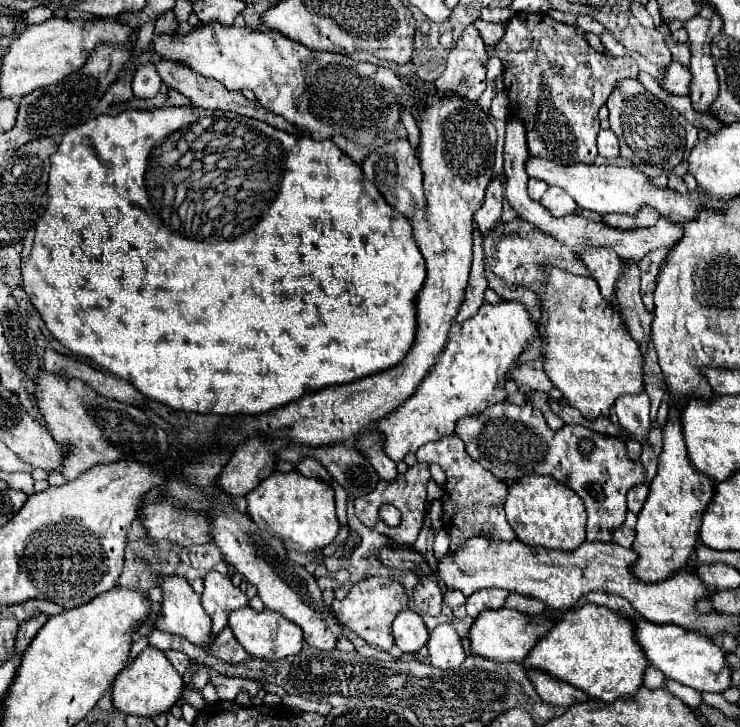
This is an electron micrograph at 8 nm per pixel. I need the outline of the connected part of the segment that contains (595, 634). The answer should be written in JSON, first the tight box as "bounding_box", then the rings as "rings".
{"bounding_box":[524,605,648,701],"rings":[[[584,605],[582,609],[566,611],[556,623],[548,637],[540,639],[538,645],[524,659],[526,669],[542,669],[556,679],[562,679],[586,695],[614,701],[622,695],[634,695],[648,667],[648,659],[634,635],[634,619],[618,615],[600,605]]]}

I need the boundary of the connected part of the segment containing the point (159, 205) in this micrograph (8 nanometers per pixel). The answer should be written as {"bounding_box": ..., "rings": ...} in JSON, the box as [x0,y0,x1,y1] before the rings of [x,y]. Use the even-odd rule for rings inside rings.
{"bounding_box":[22,107,426,415],"rings":[[[160,107],[160,109],[128,109],[120,115],[98,115],[94,117],[92,121],[86,121],[74,129],[70,129],[58,149],[50,155],[50,181],[48,181],[48,191],[46,191],[46,205],[42,207],[40,211],[40,217],[36,221],[36,225],[26,233],[24,237],[24,251],[22,251],[22,277],[24,277],[24,291],[28,293],[30,301],[34,303],[34,307],[40,311],[46,327],[50,329],[50,333],[66,347],[70,349],[74,355],[84,355],[86,359],[90,359],[92,363],[96,363],[98,367],[130,381],[132,385],[136,385],[138,391],[142,391],[142,395],[146,397],[152,397],[154,401],[160,401],[160,403],[166,403],[170,405],[172,409],[182,409],[182,411],[196,411],[196,413],[216,413],[216,415],[260,415],[260,413],[266,413],[266,411],[272,411],[272,409],[278,409],[286,403],[292,403],[296,399],[300,399],[302,395],[306,395],[306,391],[318,391],[326,385],[340,385],[340,383],[352,383],[352,381],[358,381],[362,377],[368,377],[368,375],[374,375],[378,371],[386,371],[390,367],[396,367],[404,355],[410,351],[412,343],[414,343],[414,337],[416,337],[416,295],[424,283],[424,277],[426,277],[426,265],[424,265],[424,257],[420,253],[420,249],[416,247],[416,241],[412,237],[412,227],[410,227],[410,221],[404,219],[404,215],[396,209],[392,209],[386,199],[382,199],[382,193],[362,175],[362,169],[360,165],[356,165],[342,149],[338,149],[334,145],[334,141],[326,139],[326,141],[312,141],[310,137],[292,137],[276,127],[270,127],[268,123],[264,121],[258,121],[258,119],[248,119],[248,117],[242,117],[242,115],[236,115],[236,113],[228,113],[228,111],[204,111],[204,109],[198,109],[198,107]],[[202,117],[210,117],[212,121],[216,121],[214,125],[220,127],[220,123],[224,121],[224,155],[222,159],[212,165],[212,167],[206,167],[204,175],[192,183],[192,187],[188,187],[188,191],[184,193],[184,199],[178,201],[176,195],[178,195],[178,181],[176,181],[176,167],[168,167],[168,169],[152,169],[152,163],[150,163],[150,151],[152,153],[164,153],[166,151],[172,151],[176,147],[176,139],[180,139],[184,135],[184,131],[188,131],[194,123],[198,123],[198,119]]]}

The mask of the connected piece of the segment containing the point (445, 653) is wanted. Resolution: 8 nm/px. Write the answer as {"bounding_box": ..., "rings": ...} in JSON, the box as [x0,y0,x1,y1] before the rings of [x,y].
{"bounding_box":[428,623,466,669],"rings":[[[442,623],[430,633],[428,649],[432,665],[440,669],[454,669],[466,659],[460,637],[452,623]]]}

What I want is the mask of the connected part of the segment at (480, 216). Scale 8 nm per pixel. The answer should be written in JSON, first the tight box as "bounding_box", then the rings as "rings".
{"bounding_box":[474,179,504,235],"rings":[[[492,179],[492,183],[486,189],[486,199],[474,215],[474,221],[480,229],[480,235],[488,235],[500,223],[502,195],[504,195],[504,181],[502,179]]]}

